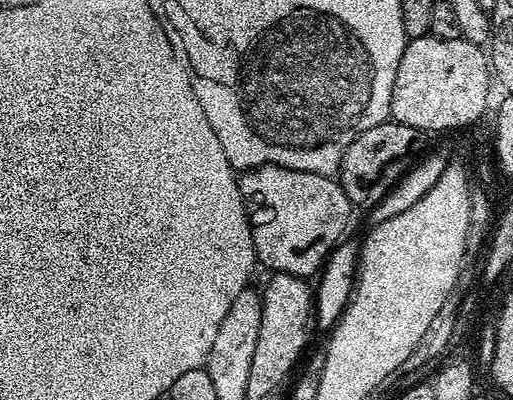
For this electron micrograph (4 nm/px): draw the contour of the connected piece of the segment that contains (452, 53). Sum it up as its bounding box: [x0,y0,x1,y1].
[391,33,494,133]

